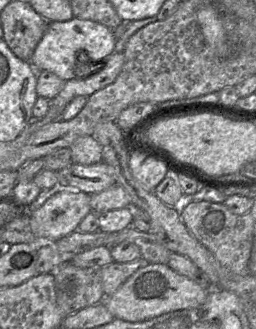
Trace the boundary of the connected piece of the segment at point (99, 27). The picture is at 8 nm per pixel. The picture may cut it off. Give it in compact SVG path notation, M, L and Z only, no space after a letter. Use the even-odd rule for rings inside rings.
M76 17L63 22L49 22L48 27L36 46L30 63L36 71L47 70L61 79L68 81L93 74L93 64L100 63L115 50L116 37L112 29L92 20ZM85 52L88 62L78 60L78 55Z

